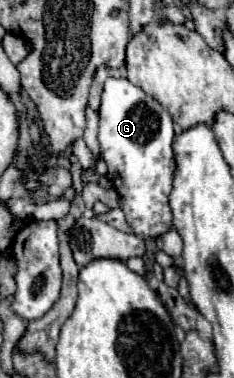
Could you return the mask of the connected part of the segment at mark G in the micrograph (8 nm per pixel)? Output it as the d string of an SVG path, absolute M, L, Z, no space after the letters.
M108 77L104 83L102 103L98 109L100 115L100 157L108 165L106 177L112 181L114 189L120 195L120 207L130 223L132 231L140 237L156 239L164 231L172 229L172 211L168 207L168 193L172 189L172 175L174 175L174 155L172 155L172 137L174 137L174 123L170 113L150 95L146 95L140 87L132 85L126 77Z

